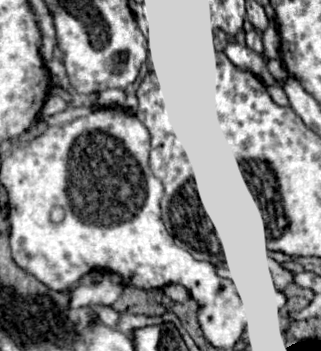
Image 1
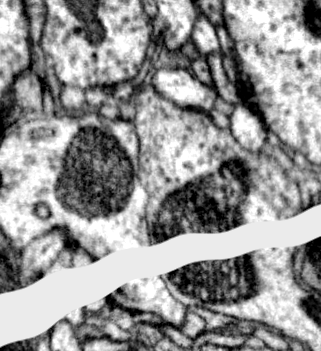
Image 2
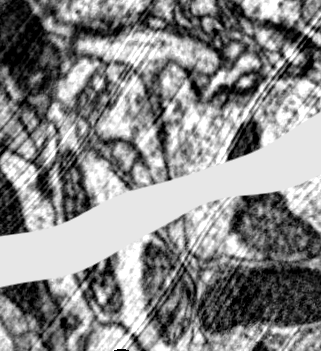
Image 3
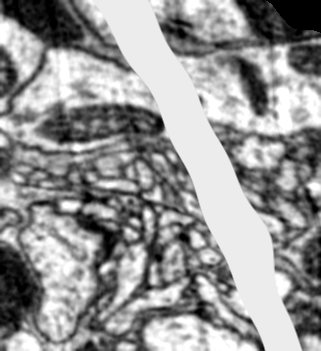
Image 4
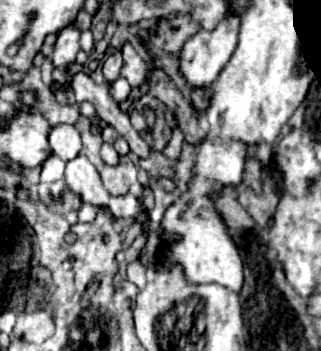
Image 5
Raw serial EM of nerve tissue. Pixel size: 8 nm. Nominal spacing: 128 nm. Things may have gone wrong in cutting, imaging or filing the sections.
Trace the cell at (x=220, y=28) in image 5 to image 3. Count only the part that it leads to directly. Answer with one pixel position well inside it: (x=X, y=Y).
(x=129, y=116)

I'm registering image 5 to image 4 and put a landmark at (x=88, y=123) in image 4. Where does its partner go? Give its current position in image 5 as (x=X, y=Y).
(x=181, y=227)

